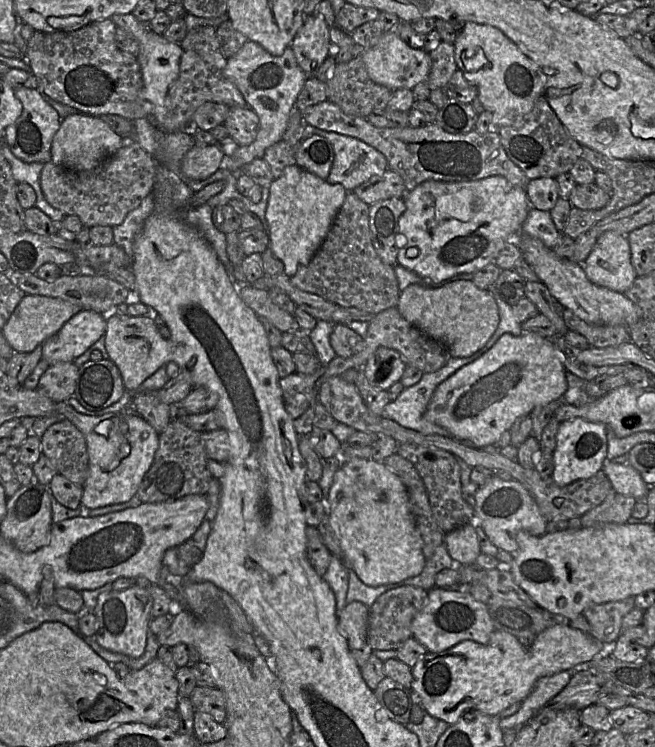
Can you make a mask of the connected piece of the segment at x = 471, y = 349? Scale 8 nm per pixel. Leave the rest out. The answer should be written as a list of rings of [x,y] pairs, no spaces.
[[[454,280],[437,288],[409,285],[401,291],[396,308],[406,321],[442,343],[454,358],[470,357],[482,349],[500,321],[492,292],[478,288],[472,280]]]

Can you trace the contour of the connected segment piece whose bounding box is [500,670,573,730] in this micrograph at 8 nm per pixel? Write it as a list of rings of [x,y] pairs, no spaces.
[[[567,670],[539,679],[533,691],[522,701],[520,709],[513,715],[501,719],[500,727],[503,730],[519,729],[529,722],[552,698],[567,686],[572,674]]]

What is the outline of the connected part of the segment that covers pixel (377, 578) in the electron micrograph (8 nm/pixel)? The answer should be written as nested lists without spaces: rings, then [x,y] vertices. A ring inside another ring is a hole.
[[[362,458],[342,461],[334,474],[326,506],[346,565],[365,585],[403,582],[424,569],[423,540],[411,511],[408,490],[382,461]]]

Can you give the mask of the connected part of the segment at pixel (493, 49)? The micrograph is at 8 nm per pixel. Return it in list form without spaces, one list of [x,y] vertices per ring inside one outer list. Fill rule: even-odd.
[[[465,22],[453,45],[457,68],[465,80],[476,87],[484,109],[492,113],[492,129],[497,132],[502,127],[518,125],[532,110],[535,101],[545,95],[546,75],[499,29]]]

